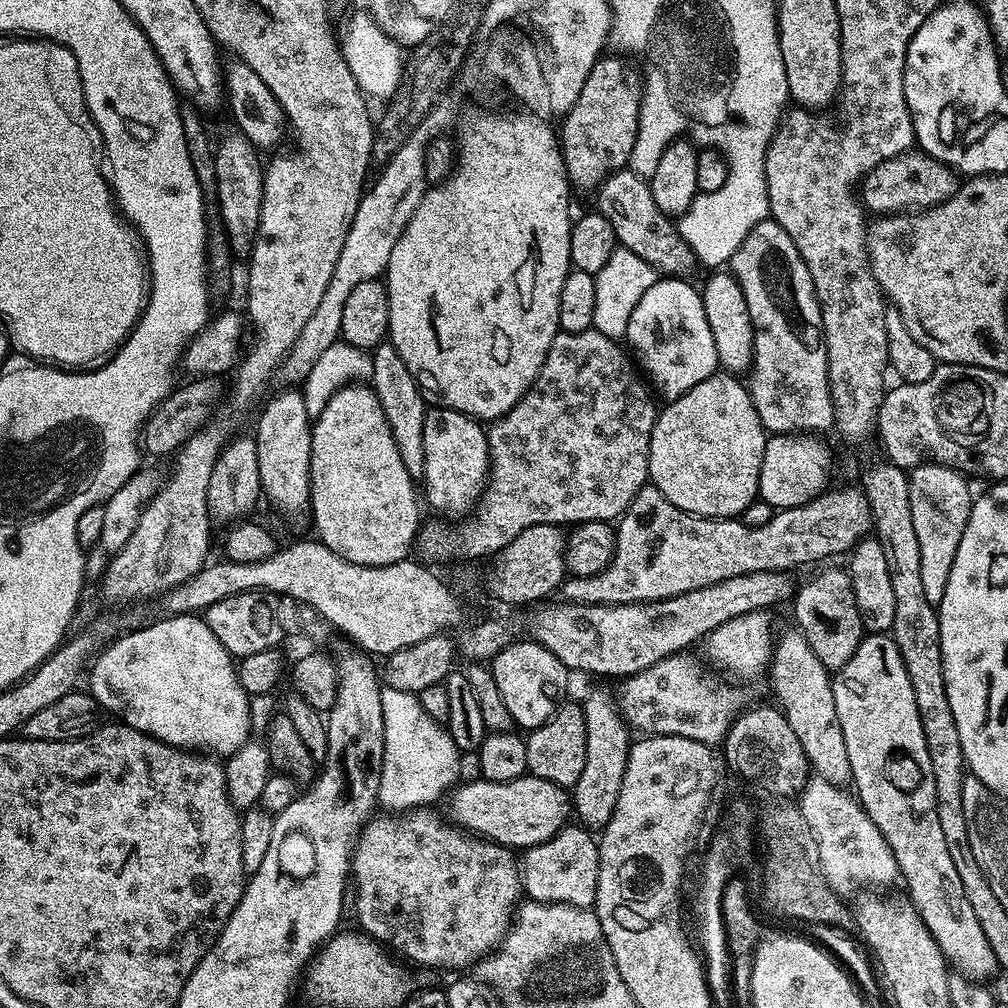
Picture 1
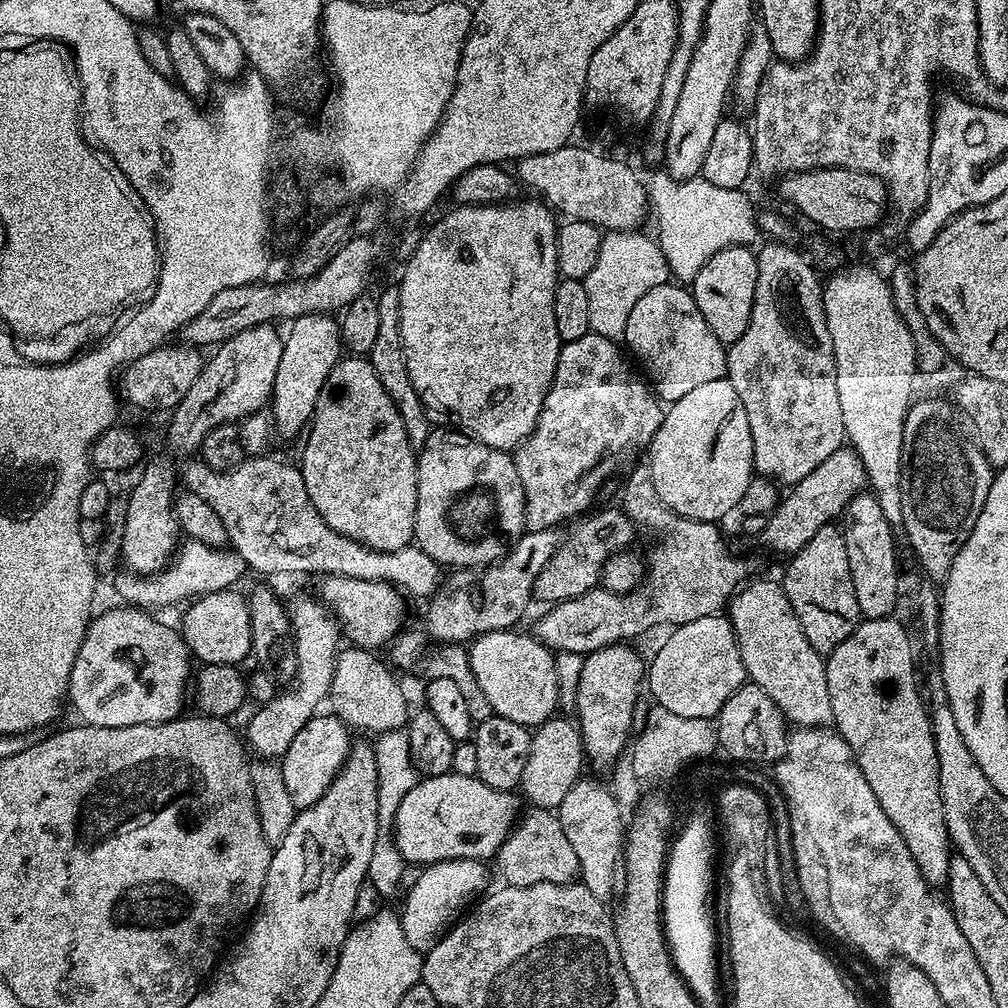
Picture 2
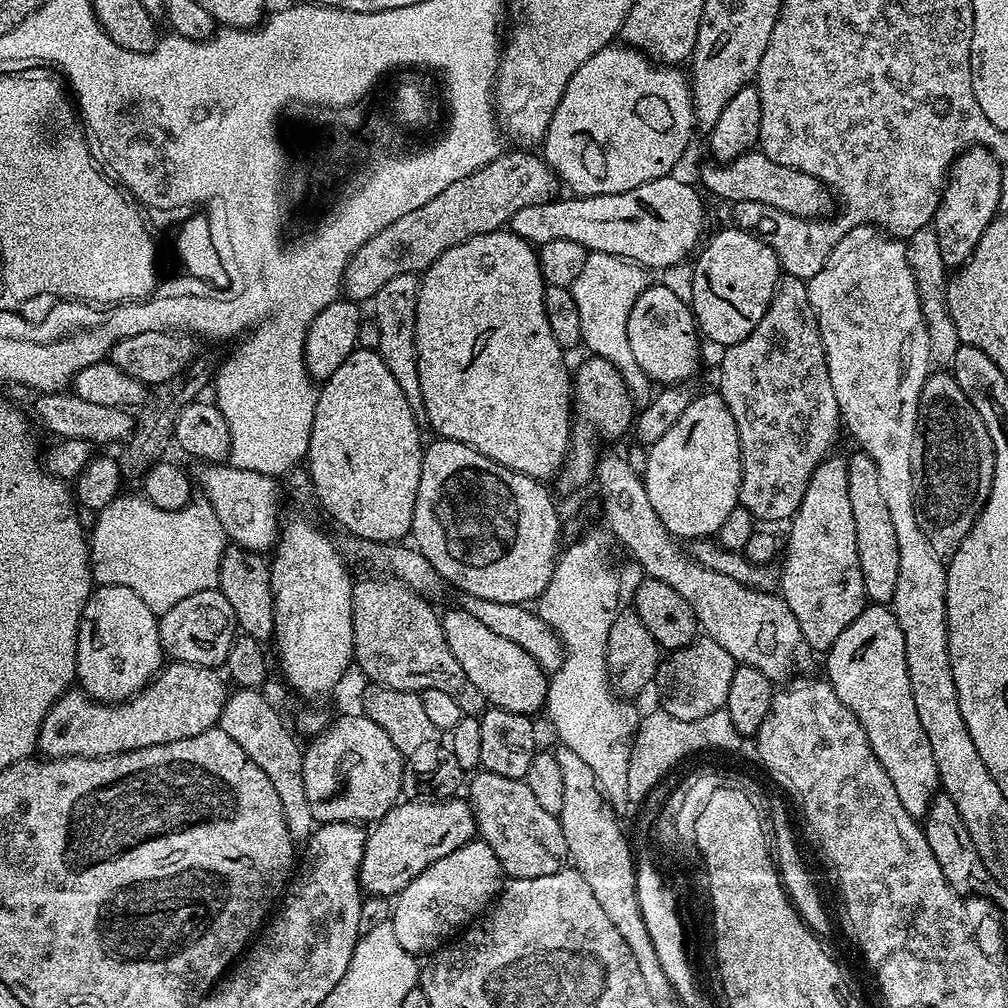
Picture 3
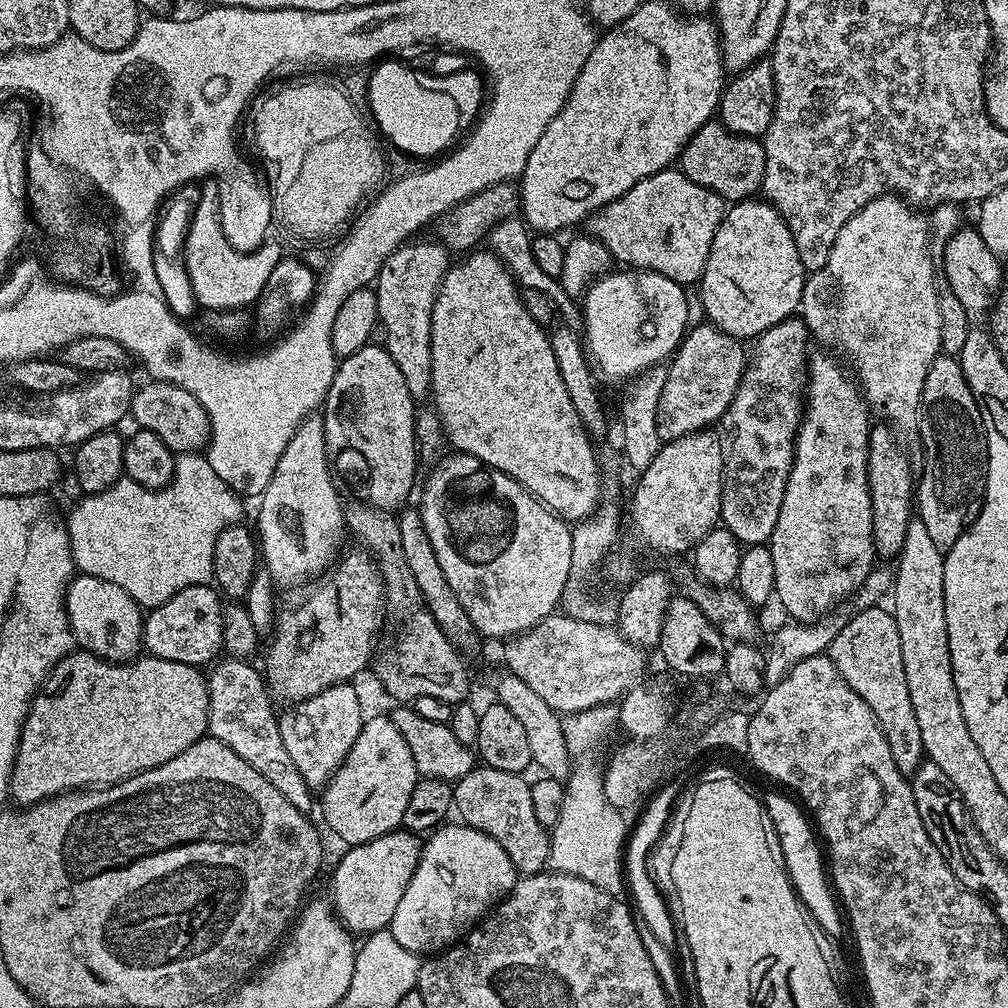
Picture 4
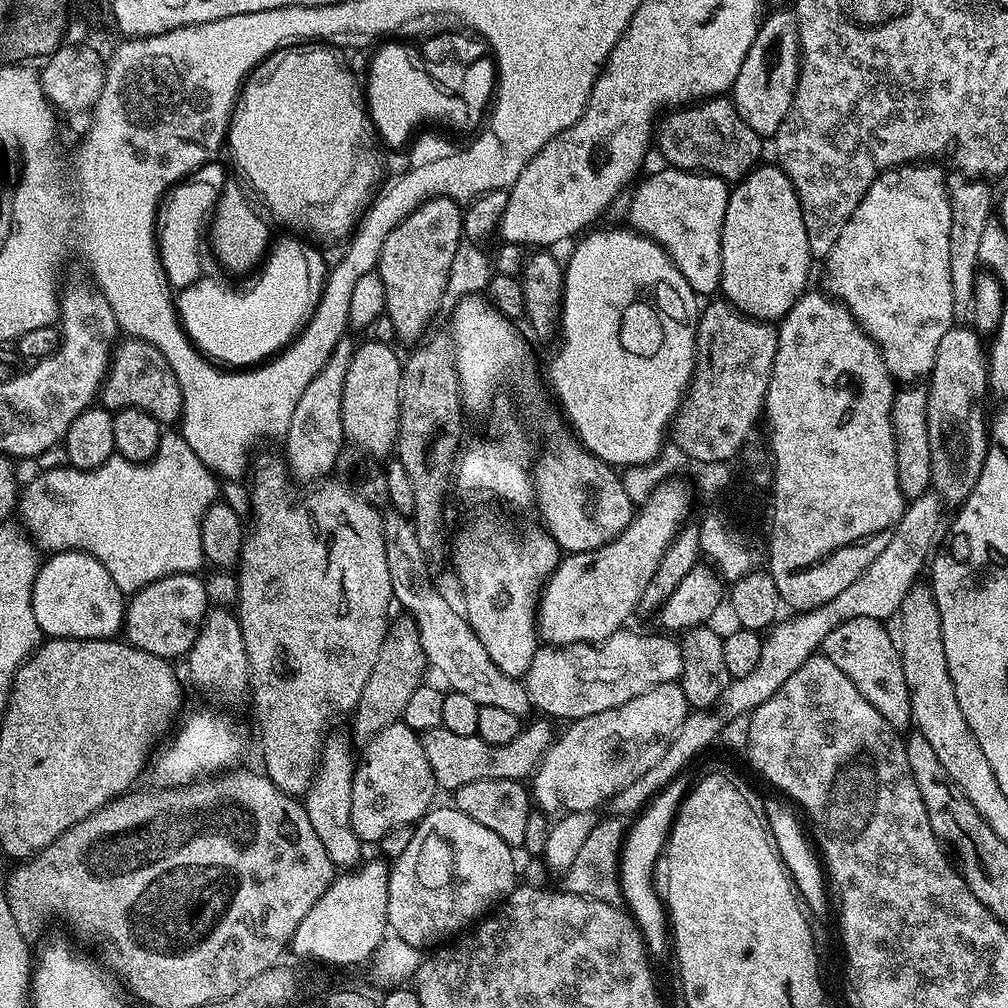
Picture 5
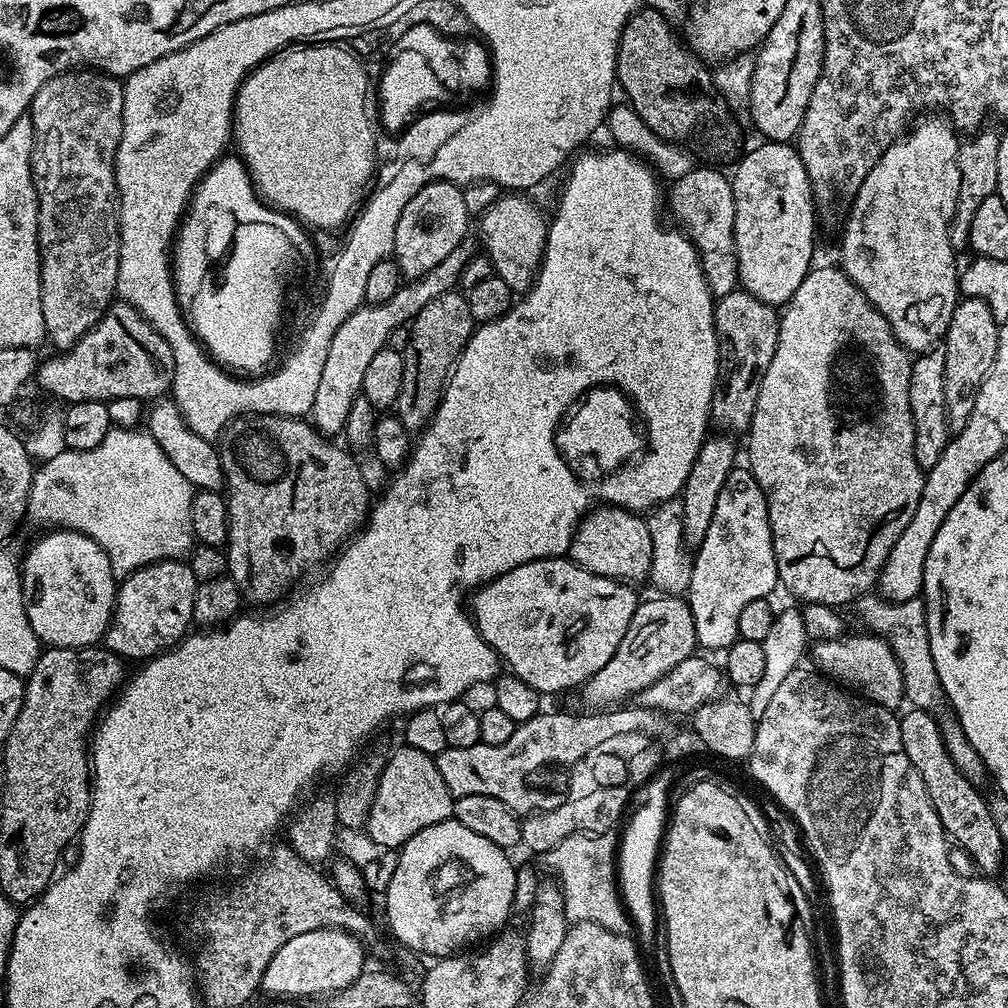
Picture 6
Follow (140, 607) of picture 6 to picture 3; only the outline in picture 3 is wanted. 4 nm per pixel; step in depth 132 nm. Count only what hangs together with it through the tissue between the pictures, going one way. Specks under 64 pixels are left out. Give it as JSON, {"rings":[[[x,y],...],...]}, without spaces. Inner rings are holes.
{"rings":[[[219,587],[190,594],[190,598],[182,598],[178,606],[170,606],[170,610],[163,612],[159,621],[160,641],[165,653],[173,661],[182,664],[219,669],[225,663],[238,635],[234,609],[230,607],[230,602],[226,602]]]}

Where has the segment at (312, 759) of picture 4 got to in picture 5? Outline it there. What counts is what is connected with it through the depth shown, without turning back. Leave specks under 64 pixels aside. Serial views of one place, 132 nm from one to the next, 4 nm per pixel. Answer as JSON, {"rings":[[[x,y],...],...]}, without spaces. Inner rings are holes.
{"rings":[[[338,740],[327,741],[321,751],[320,771],[302,802],[310,824],[321,839],[332,864],[342,870],[357,867],[363,859],[362,842],[354,834],[353,824],[350,822],[353,771],[354,758],[352,760],[347,748]]]}

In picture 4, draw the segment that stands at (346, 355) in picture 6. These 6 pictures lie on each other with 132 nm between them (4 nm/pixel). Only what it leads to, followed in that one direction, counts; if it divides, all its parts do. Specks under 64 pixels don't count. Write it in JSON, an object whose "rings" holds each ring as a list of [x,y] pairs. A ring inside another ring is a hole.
{"rings":[[[309,414],[300,423],[298,430],[294,430],[290,442],[286,442],[286,450],[282,450],[282,458],[278,458],[278,466],[274,466],[270,486],[266,486],[266,490],[258,498],[260,509],[256,512],[256,524],[254,523],[255,531],[258,533],[258,548],[262,553],[263,567],[268,569],[277,585],[307,585],[323,576],[333,563],[337,555],[336,543],[346,536],[346,525],[344,504],[336,493],[336,484],[332,481],[332,476],[334,477],[334,472],[330,467],[326,450],[323,415]]]}

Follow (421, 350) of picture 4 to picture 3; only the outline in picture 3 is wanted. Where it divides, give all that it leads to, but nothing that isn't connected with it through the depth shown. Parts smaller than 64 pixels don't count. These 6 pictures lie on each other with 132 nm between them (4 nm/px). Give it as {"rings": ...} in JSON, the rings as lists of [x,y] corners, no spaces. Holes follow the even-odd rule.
{"rings":[[[417,273],[398,274],[398,278],[390,278],[382,290],[374,297],[376,316],[374,323],[378,326],[378,351],[386,362],[390,374],[394,374],[394,382],[398,382],[402,394],[406,394],[406,402],[410,402],[410,410],[417,424],[427,425],[426,402],[422,402],[422,382],[418,382],[418,362],[416,361],[416,307],[418,306],[418,290],[421,277]]]}

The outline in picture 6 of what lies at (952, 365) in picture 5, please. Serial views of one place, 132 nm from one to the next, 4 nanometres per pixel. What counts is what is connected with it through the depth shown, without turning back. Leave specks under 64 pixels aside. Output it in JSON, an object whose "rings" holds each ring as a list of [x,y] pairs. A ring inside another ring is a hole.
{"rings":[[[961,303],[950,314],[950,322],[946,322],[946,330],[938,349],[938,359],[942,432],[947,439],[949,436],[949,441],[955,442],[960,439],[970,418],[970,410],[974,410],[974,398],[978,394],[978,386],[986,374],[986,366],[990,366],[993,331],[992,321],[977,304]]]}

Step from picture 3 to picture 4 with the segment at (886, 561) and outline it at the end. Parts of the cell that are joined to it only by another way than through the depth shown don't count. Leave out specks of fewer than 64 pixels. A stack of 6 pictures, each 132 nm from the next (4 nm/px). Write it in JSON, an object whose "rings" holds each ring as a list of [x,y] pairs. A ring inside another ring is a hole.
{"rings":[[[876,422],[868,430],[868,485],[872,511],[872,545],[881,560],[895,561],[906,539],[906,526],[914,516],[914,468],[906,453],[900,449],[897,433],[883,422]]]}

